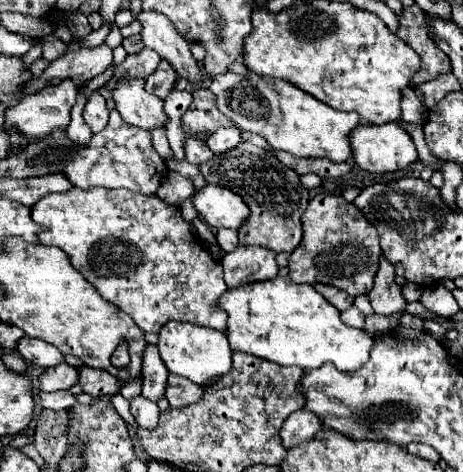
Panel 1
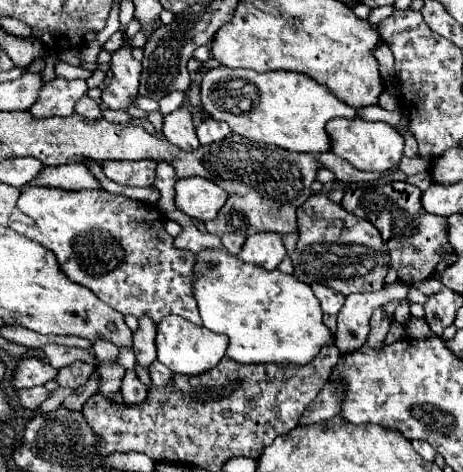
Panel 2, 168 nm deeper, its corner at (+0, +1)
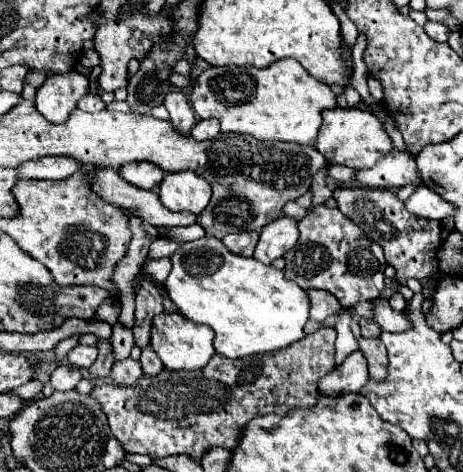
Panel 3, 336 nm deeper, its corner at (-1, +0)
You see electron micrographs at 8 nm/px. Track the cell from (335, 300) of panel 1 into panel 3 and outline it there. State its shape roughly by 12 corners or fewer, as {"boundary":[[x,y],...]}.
{"boundary":[[306,291],[312,303],[310,319],[324,321],[342,311],[332,293]]}

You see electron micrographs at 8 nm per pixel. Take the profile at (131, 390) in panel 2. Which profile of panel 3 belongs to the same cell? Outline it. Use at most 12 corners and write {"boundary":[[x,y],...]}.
{"boundary":[[134,359],[114,363],[114,383],[132,387],[142,375]]}

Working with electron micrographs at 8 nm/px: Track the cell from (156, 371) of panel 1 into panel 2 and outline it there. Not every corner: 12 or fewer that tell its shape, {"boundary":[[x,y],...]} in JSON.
{"boundary":[[139,318],[133,332],[133,352],[141,366],[157,358],[155,322]]}

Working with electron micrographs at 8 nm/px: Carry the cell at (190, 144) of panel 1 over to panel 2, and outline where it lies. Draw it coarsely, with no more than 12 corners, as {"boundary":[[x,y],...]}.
{"boundary":[[187,108],[165,116],[163,134],[185,152],[199,148]]}

